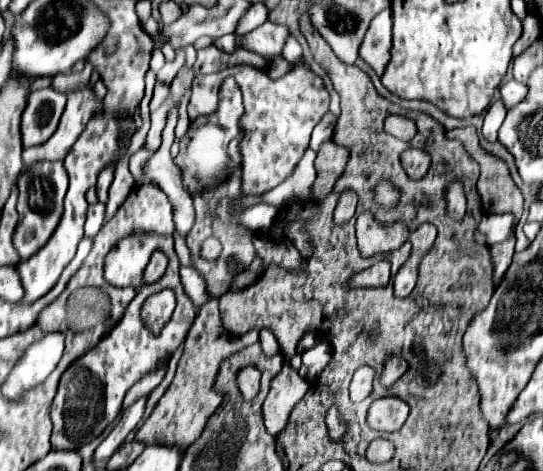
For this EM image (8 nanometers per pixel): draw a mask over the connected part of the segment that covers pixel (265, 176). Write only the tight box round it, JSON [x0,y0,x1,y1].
[188,60,330,196]

